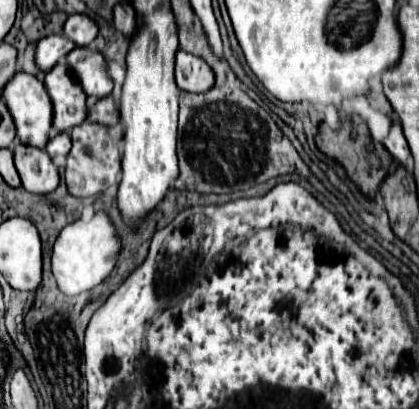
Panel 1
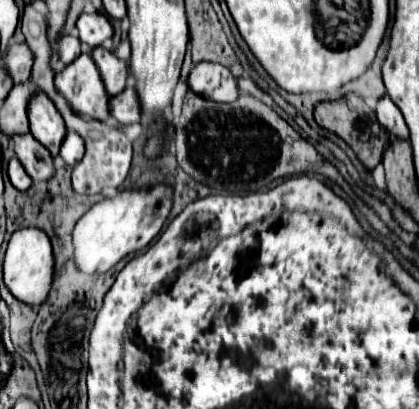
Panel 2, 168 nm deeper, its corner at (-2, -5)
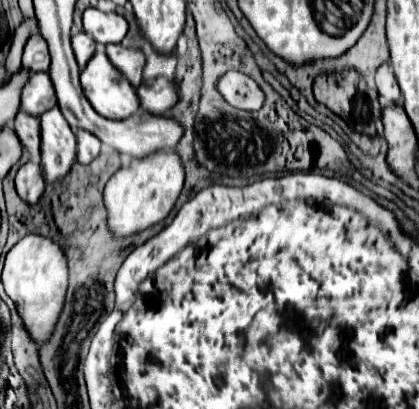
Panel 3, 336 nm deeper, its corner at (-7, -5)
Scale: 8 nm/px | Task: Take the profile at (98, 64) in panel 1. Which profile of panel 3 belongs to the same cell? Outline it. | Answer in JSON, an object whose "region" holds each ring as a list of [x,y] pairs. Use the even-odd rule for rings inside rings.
{"region":[[[108,45],[106,53],[108,53],[108,59],[114,63],[114,67],[118,67],[130,79],[134,87],[142,83],[142,69],[146,65],[146,57],[142,49],[124,47],[124,45]]]}

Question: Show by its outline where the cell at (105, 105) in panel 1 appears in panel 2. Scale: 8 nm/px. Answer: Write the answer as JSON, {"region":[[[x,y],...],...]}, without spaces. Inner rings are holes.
{"region":[[[127,85],[117,97],[111,97],[109,109],[111,109],[113,119],[117,119],[119,125],[139,123],[139,119],[141,119],[141,107],[139,107],[139,101],[137,101],[135,87]]]}

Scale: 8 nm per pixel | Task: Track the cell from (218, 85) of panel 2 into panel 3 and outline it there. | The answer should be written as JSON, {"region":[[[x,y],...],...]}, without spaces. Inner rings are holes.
{"region":[[[228,71],[218,85],[224,99],[238,109],[244,111],[258,111],[264,105],[264,91],[258,87],[258,83],[240,73],[240,71]]]}

